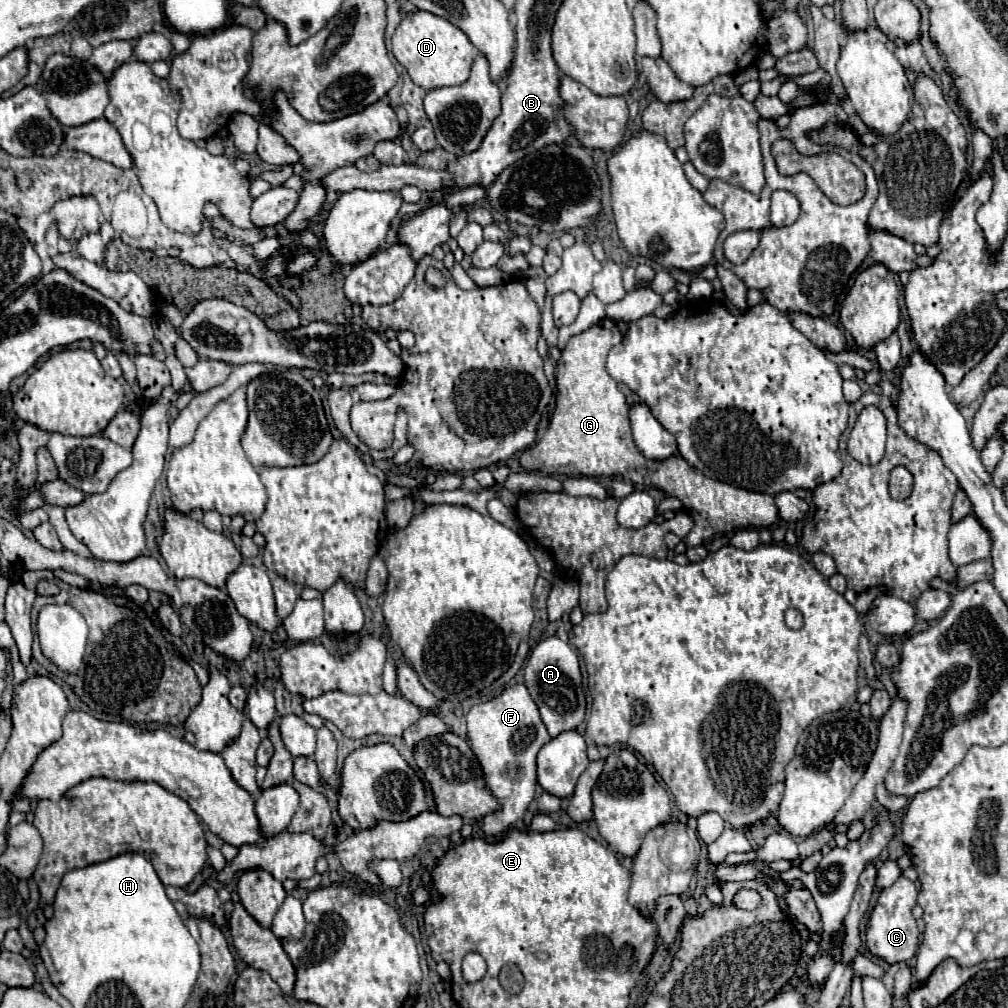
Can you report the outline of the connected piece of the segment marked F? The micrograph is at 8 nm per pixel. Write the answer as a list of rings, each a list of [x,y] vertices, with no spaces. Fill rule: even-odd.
[[[524,684],[508,686],[500,696],[476,704],[468,716],[468,738],[470,748],[474,750],[482,770],[484,780],[490,792],[500,800],[502,808],[494,814],[488,814],[482,820],[482,830],[486,836],[500,836],[512,828],[514,822],[524,818],[528,804],[534,798],[536,786],[536,754],[552,738],[542,724],[538,706],[528,694]]]

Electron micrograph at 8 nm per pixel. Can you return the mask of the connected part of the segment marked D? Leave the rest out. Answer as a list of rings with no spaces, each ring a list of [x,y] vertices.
[[[412,12],[408,14],[392,36],[392,54],[408,70],[412,82],[424,90],[464,84],[470,76],[470,66],[478,50],[466,38],[466,34],[450,24],[448,20],[434,16],[430,12]]]

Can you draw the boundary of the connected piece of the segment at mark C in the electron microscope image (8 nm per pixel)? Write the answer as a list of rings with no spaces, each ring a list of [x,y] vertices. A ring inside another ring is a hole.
[[[900,876],[892,886],[880,890],[878,900],[870,912],[868,924],[866,924],[866,948],[872,952],[872,956],[886,960],[888,964],[908,962],[914,958],[918,946],[920,946],[920,932],[916,926],[916,920],[912,916],[912,908],[916,906],[918,890],[912,880]]]

